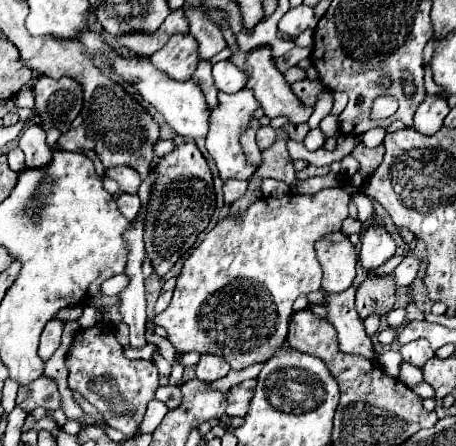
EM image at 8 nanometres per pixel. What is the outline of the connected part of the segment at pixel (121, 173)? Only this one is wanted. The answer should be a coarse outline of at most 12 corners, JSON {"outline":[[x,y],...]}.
{"outline":[[116,166],[106,174],[124,192],[138,192],[140,176],[130,166]]}

